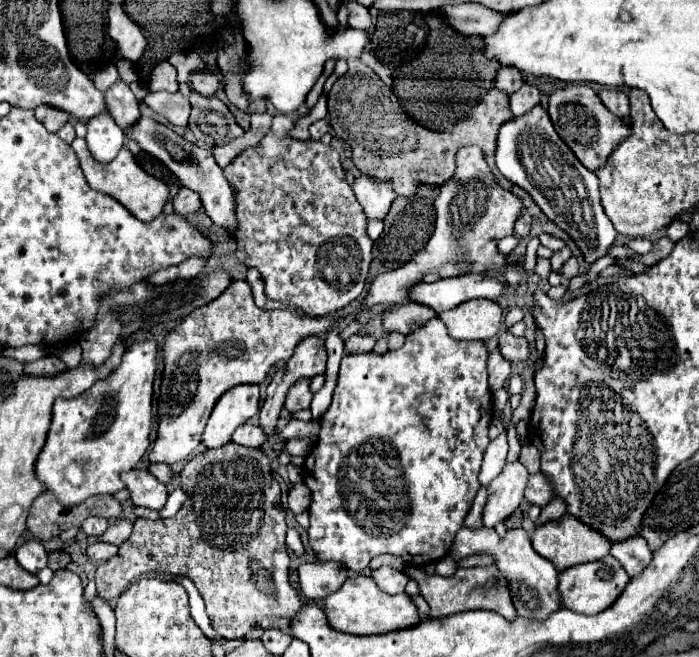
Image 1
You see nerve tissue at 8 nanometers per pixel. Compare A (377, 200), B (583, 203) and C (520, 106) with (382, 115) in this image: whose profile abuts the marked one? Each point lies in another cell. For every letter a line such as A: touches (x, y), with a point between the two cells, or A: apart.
A: touches (382, 178)
B: touches (498, 130)
C: touches (509, 106)

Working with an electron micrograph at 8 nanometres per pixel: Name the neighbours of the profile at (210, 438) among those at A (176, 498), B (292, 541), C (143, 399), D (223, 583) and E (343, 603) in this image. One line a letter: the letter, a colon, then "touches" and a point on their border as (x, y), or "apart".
A: apart
B: apart
C: apart
D: touches (220, 446)
E: apart

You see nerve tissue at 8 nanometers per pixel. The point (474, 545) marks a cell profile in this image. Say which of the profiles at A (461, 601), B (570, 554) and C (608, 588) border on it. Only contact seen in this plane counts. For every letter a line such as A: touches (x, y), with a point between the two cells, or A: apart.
A: touches (508, 588)
B: touches (543, 556)
C: touches (557, 590)

